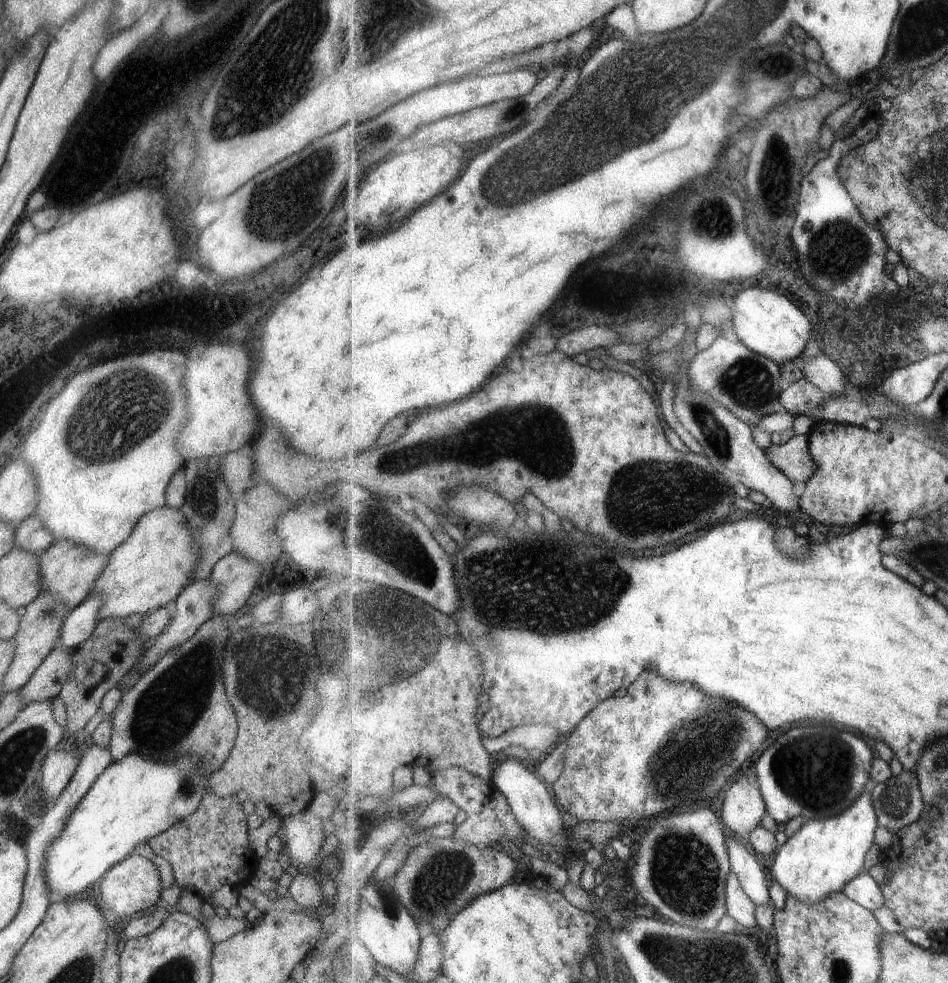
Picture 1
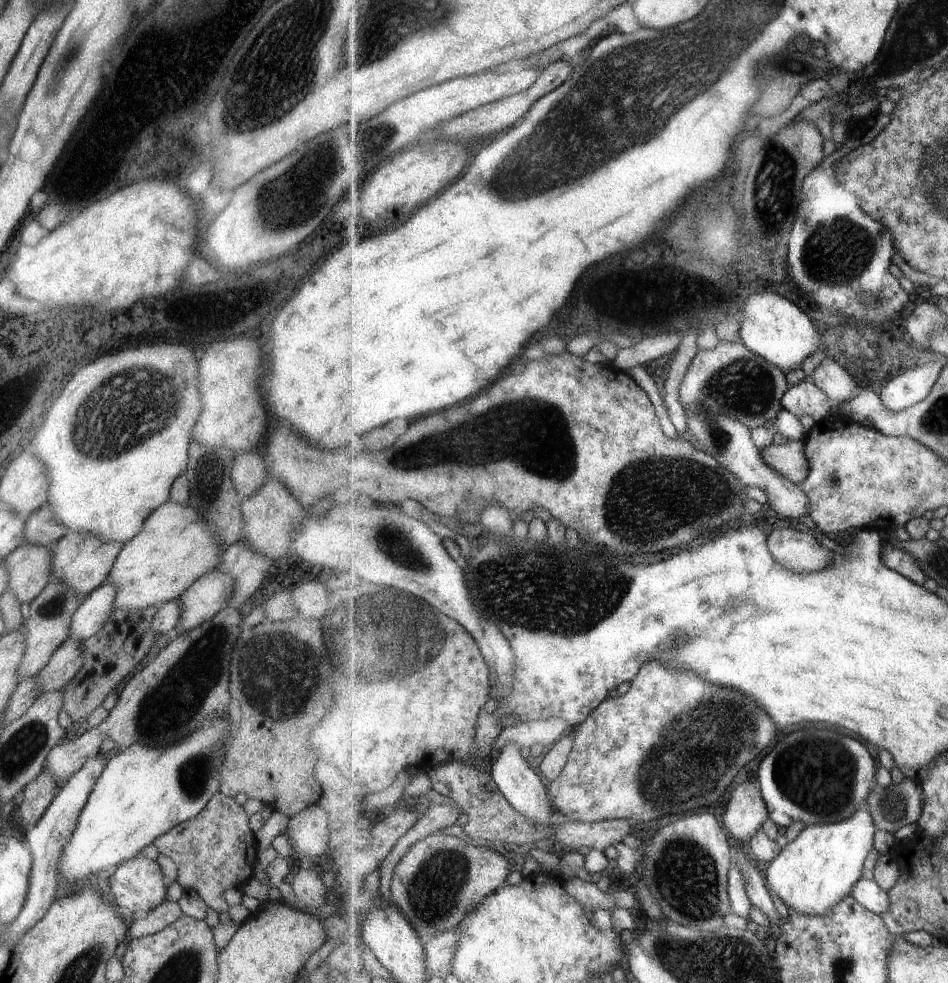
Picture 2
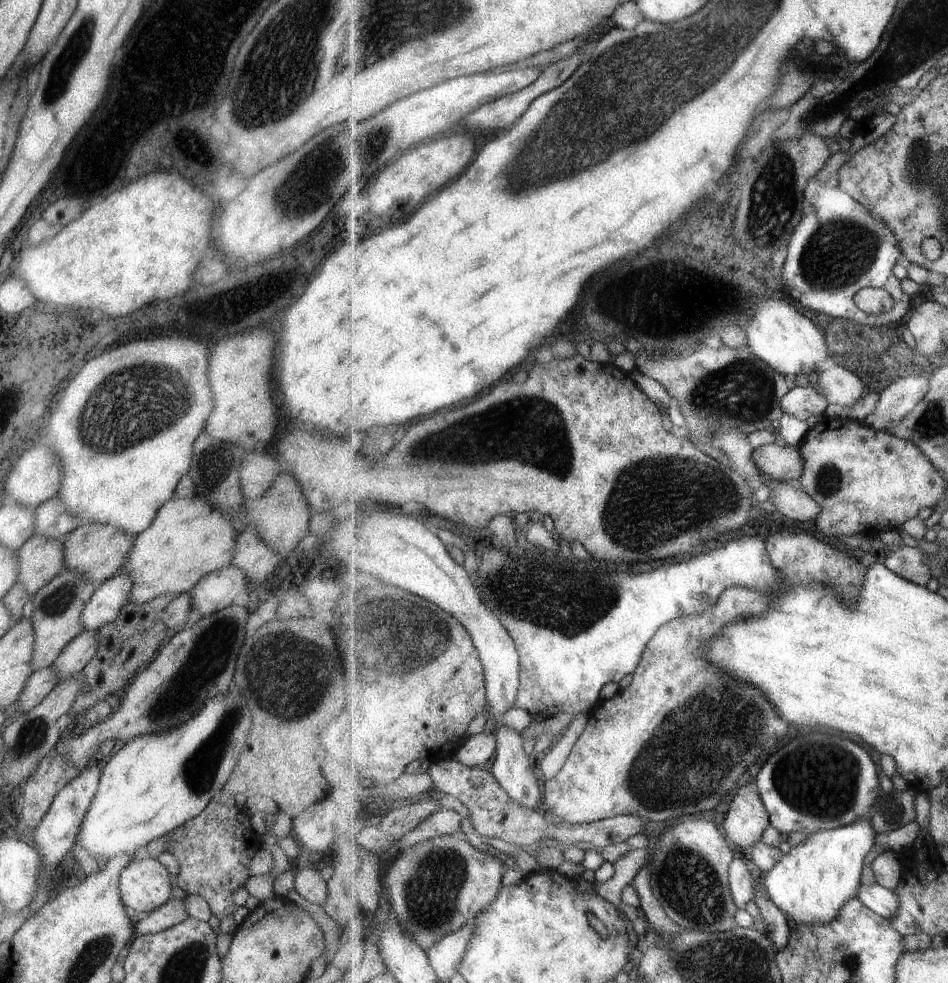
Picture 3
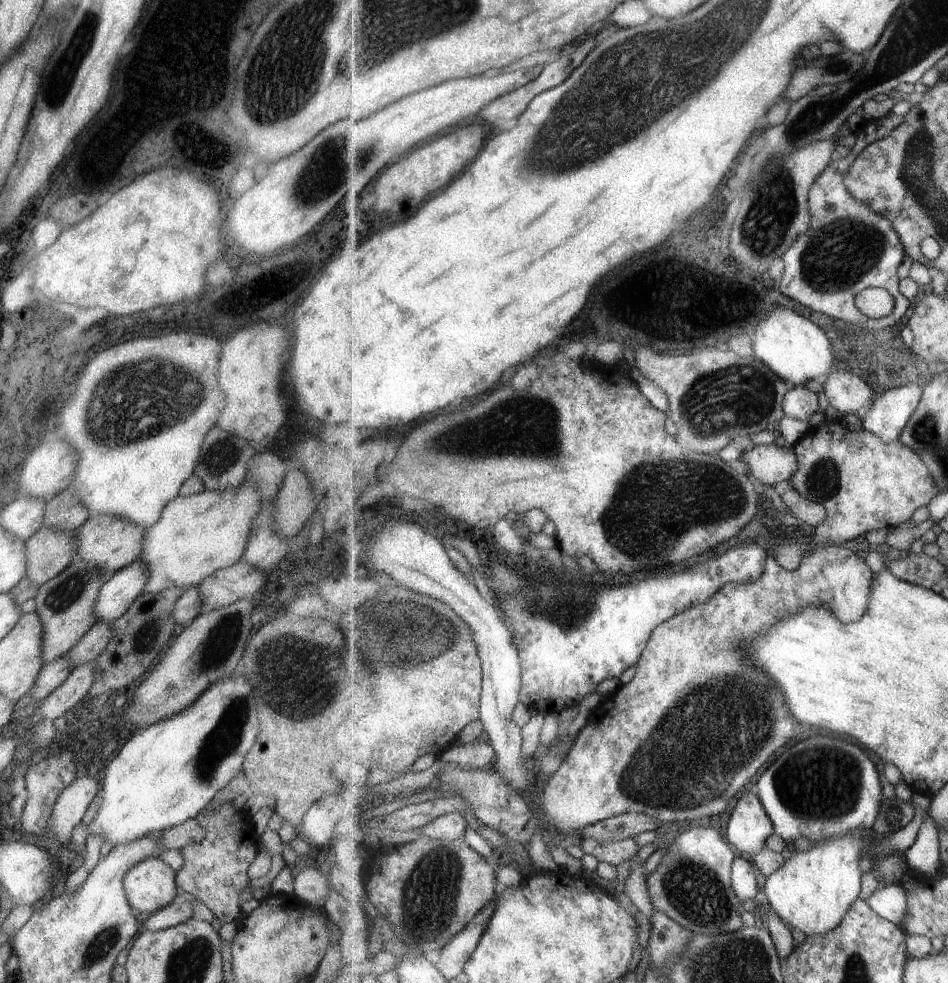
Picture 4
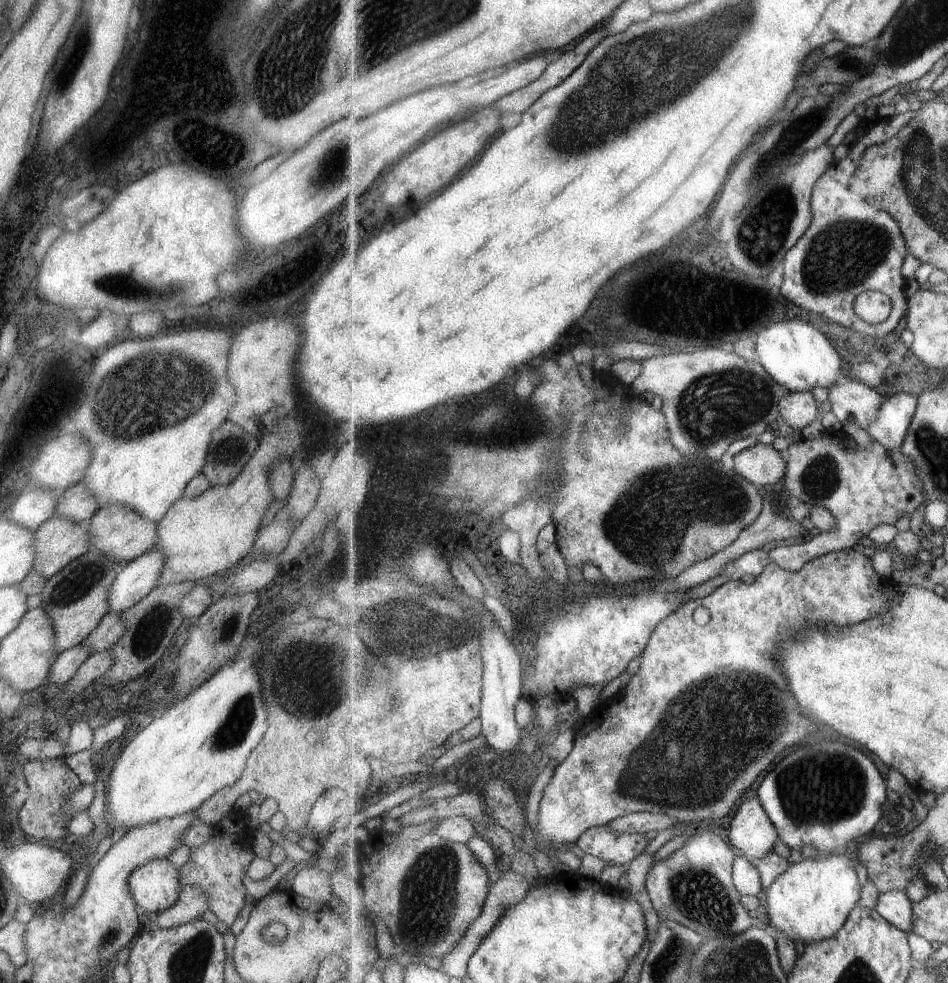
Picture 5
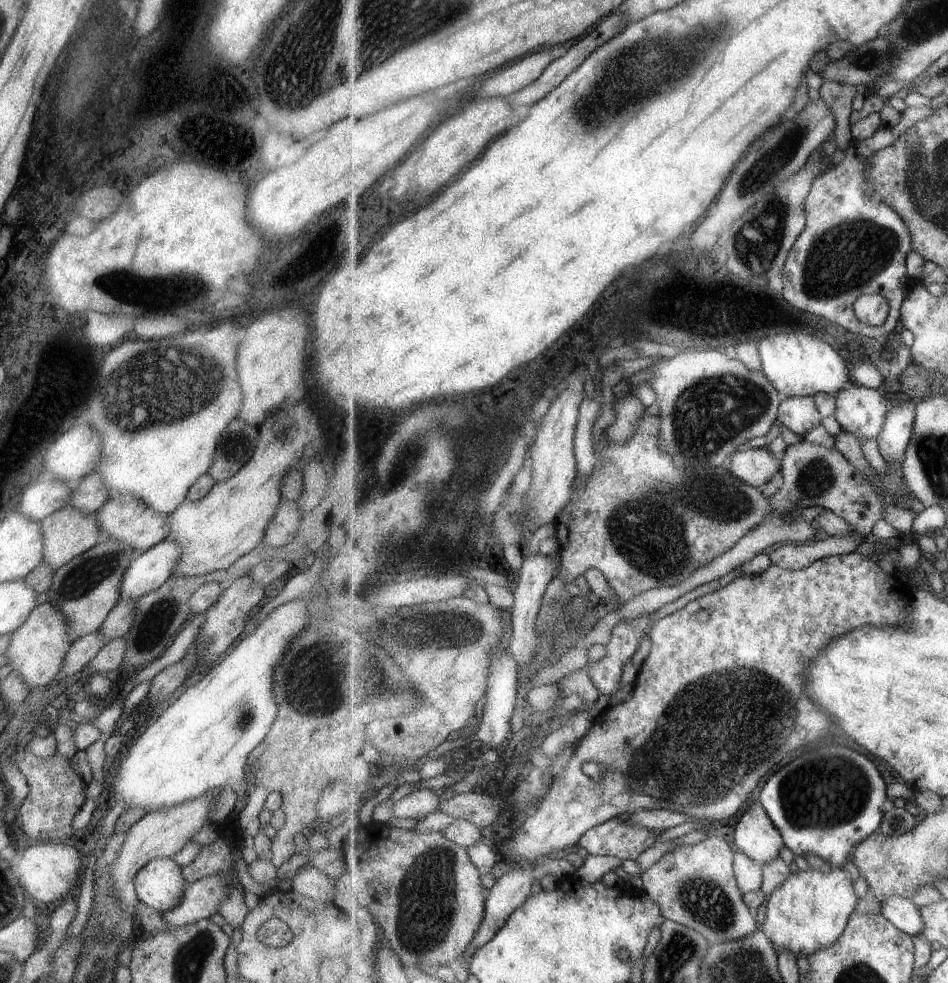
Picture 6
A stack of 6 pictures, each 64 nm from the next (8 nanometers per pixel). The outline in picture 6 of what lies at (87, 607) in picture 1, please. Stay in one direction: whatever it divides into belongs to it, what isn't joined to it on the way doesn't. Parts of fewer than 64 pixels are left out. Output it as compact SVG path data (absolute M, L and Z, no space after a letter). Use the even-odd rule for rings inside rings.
M163 539L160 543L145 549L135 557L123 573L120 584L120 599L138 599L140 596L155 590L172 574L173 567L178 562L180 546L173 539Z

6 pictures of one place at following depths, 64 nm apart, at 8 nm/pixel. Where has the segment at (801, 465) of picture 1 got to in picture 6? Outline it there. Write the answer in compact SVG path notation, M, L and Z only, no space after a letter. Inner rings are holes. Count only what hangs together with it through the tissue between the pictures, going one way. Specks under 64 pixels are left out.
M754 448L747 451L737 451L731 456L731 464L728 468L733 476L738 476L744 483L753 487L761 486L775 472L781 472L781 461L775 462L767 448Z

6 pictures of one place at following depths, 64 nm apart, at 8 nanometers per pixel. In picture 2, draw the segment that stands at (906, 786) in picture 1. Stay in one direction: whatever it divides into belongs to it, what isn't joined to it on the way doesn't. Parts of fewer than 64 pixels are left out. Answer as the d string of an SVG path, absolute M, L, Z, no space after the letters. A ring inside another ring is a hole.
M904 778L902 782L891 786L887 786L885 790L881 790L881 786L875 788L875 792L871 794L871 800L867 800L867 809L875 818L878 830L895 833L899 828L908 824L917 824L924 810L924 800L922 796L922 786L911 778Z

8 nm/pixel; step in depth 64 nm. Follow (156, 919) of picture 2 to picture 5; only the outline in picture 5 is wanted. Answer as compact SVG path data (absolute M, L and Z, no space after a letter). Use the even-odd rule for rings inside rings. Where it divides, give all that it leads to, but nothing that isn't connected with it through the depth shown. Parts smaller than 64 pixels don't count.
M182 886L180 888L177 902L161 912L154 914L151 919L151 928L166 929L199 919L201 914L207 910L205 892L199 886Z

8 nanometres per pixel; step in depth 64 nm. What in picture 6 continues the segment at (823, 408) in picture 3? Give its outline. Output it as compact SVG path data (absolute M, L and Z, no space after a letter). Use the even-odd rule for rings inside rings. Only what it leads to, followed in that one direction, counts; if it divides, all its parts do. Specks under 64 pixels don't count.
M813 396L786 397L780 404L778 421L804 439L809 430L823 422L823 416Z

